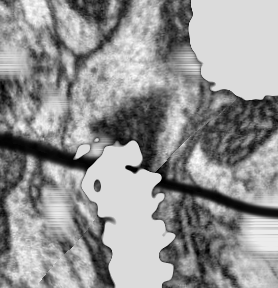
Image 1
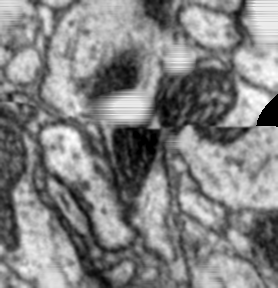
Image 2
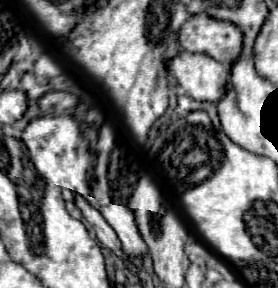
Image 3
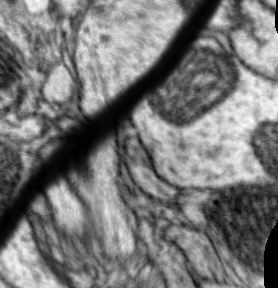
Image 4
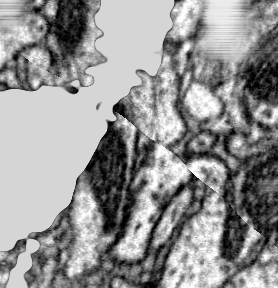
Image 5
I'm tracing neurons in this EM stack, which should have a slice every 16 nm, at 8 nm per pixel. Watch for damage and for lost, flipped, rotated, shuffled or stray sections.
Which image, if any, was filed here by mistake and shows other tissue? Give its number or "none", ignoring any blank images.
none

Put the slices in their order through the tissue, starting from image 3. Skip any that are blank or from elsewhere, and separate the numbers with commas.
3, 4, 5, 2, 1

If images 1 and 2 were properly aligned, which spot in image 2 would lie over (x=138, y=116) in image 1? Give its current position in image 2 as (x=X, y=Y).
(x=117, y=69)

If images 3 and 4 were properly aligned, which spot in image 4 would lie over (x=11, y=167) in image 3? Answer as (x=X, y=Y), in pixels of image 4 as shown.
(x=18, y=179)

